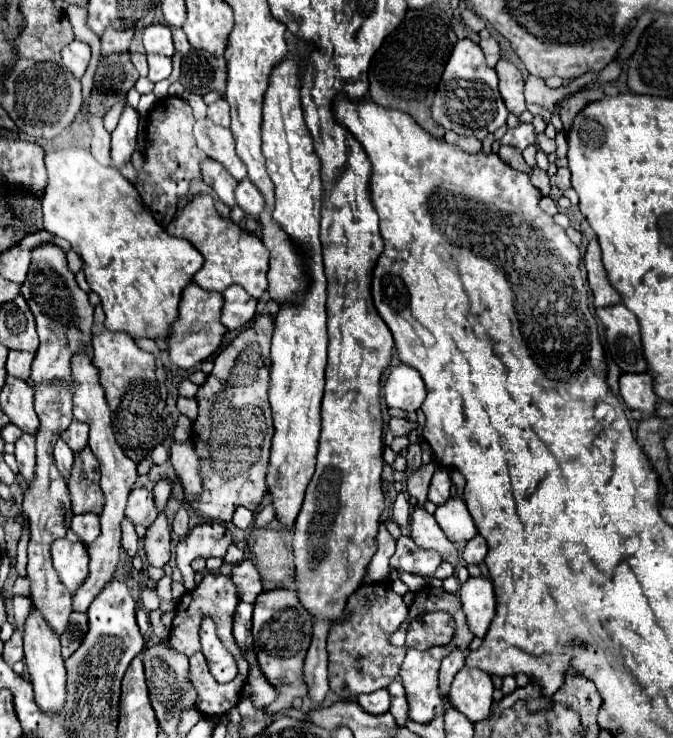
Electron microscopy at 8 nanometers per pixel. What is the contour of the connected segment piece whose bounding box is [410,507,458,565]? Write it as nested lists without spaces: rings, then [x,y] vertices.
[[[414,507],[412,515],[410,515],[410,529],[412,529],[410,537],[412,537],[412,541],[416,541],[416,545],[420,545],[422,549],[436,549],[436,551],[440,551],[444,561],[448,561],[452,565],[458,563],[458,551],[456,551],[454,543],[448,541],[448,537],[436,523],[434,515],[430,515],[426,509]]]

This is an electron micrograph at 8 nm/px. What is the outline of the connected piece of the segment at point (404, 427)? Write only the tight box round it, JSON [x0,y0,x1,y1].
[390,417,414,437]

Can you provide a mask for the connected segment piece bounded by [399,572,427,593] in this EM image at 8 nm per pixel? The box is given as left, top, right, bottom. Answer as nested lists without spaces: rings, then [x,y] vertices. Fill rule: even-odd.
[[[402,572],[399,574],[399,578],[408,586],[409,590],[413,593],[419,591],[426,585],[426,581],[423,577],[413,575],[410,573]]]

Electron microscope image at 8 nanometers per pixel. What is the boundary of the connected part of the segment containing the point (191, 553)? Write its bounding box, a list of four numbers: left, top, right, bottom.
[176,521,232,591]

